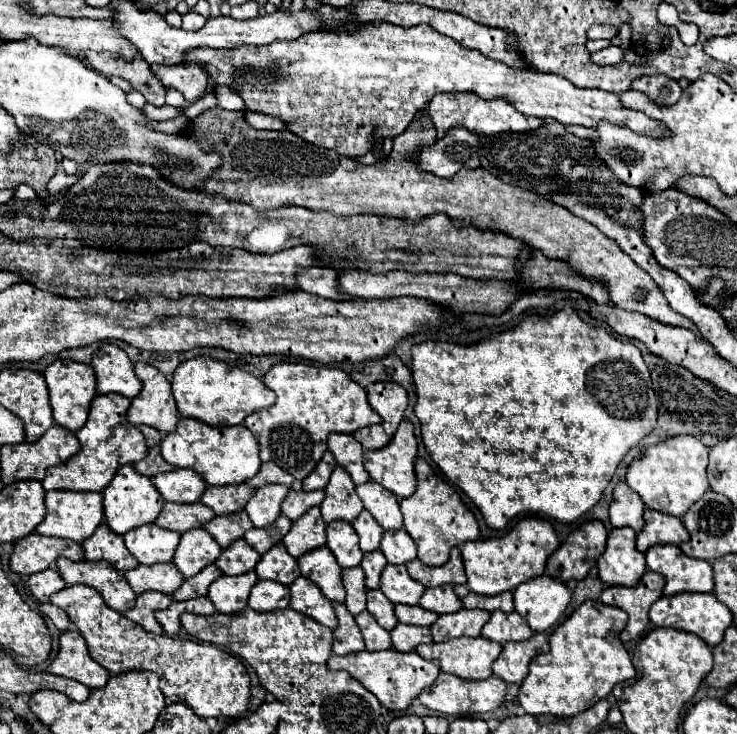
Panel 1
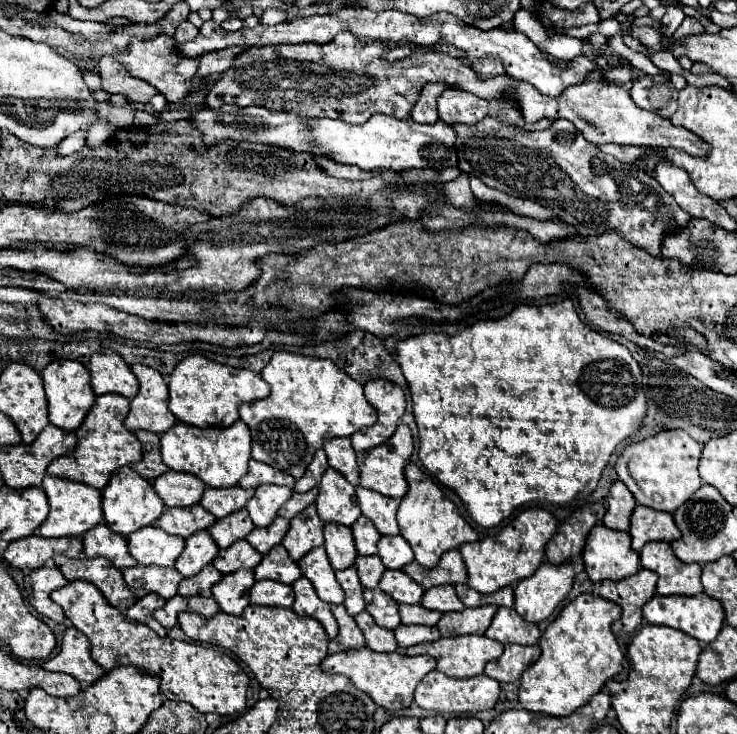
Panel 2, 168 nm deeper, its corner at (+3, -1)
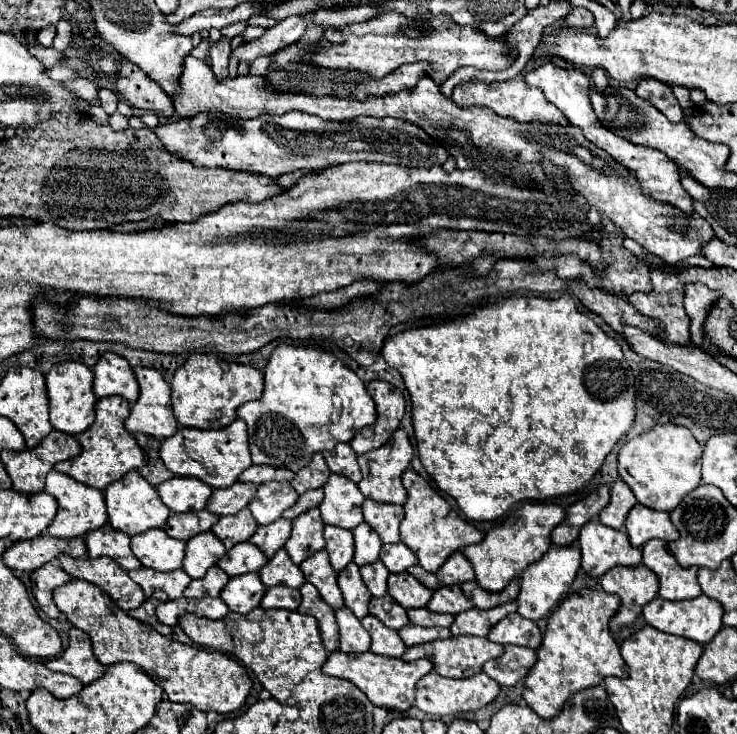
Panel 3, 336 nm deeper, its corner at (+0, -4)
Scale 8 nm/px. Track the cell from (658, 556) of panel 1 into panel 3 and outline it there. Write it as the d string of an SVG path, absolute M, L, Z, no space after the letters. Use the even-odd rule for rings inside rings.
M649 540L643 546L643 564L659 578L659 596L665 600L689 600L701 596L697 568L681 568L663 540Z

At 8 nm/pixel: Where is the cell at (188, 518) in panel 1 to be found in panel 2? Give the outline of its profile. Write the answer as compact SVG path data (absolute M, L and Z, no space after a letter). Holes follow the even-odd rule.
M190 505L190 507L176 507L176 509L166 509L162 517L156 521L160 529L164 529L170 535L178 537L190 537L194 531L208 529L216 517L208 513L200 505Z

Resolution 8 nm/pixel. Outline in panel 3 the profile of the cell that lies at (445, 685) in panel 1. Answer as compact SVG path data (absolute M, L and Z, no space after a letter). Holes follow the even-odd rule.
M429 672L427 676L423 676L417 682L417 708L423 710L425 714L431 716L445 716L445 714L459 714L459 712L469 712L469 710L479 710L483 706L487 706L489 702L493 702L499 694L499 684L495 680L491 680L487 674L479 672L475 676L469 678L461 678L461 680L453 680L453 678L445 678L439 676L437 672Z

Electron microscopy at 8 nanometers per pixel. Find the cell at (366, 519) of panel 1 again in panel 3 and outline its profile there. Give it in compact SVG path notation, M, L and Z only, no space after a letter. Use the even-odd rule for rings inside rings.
M363 522L357 528L353 528L353 538L355 538L355 564L357 566L373 564L379 558L383 544L377 532Z

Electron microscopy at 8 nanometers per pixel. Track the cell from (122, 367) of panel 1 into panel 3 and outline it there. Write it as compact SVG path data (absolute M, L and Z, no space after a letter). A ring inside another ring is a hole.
M105 352L93 368L93 392L97 398L103 396L121 396L129 404L139 398L139 384L129 362L113 352Z

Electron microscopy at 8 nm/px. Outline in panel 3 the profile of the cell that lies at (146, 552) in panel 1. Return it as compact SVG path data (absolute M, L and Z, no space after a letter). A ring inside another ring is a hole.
M153 528L149 532L133 536L131 550L145 568L171 572L181 568L185 556L185 542L167 536L163 528Z

